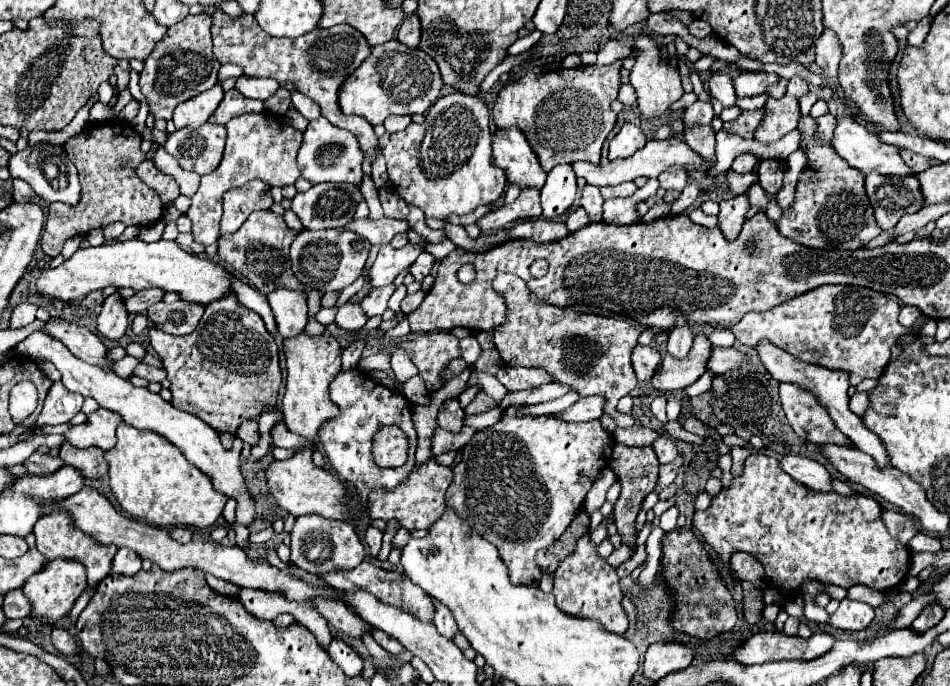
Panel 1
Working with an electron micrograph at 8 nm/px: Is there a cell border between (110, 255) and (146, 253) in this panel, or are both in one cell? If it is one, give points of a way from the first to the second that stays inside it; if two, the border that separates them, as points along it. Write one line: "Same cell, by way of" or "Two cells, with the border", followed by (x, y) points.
Same cell, by way of (128, 251)

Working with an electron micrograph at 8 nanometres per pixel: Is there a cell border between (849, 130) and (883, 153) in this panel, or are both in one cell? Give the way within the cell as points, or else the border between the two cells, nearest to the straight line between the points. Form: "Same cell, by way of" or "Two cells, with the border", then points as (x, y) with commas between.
Same cell, by way of (861, 145)

